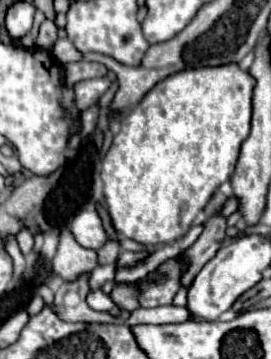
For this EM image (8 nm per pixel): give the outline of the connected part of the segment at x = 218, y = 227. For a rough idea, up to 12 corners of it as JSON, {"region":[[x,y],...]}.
{"region":[[221,210],[205,220],[203,234],[183,252],[191,258],[183,286],[223,246],[227,218]]}

